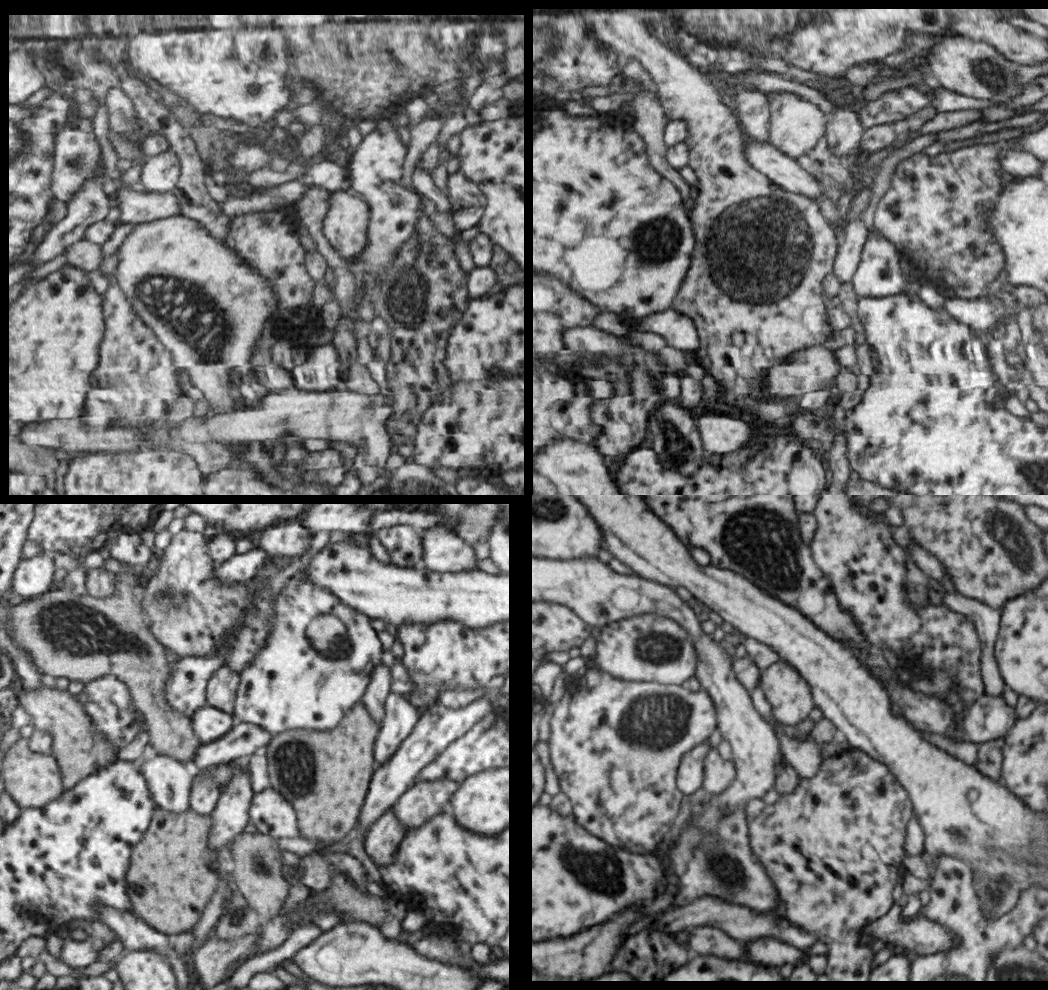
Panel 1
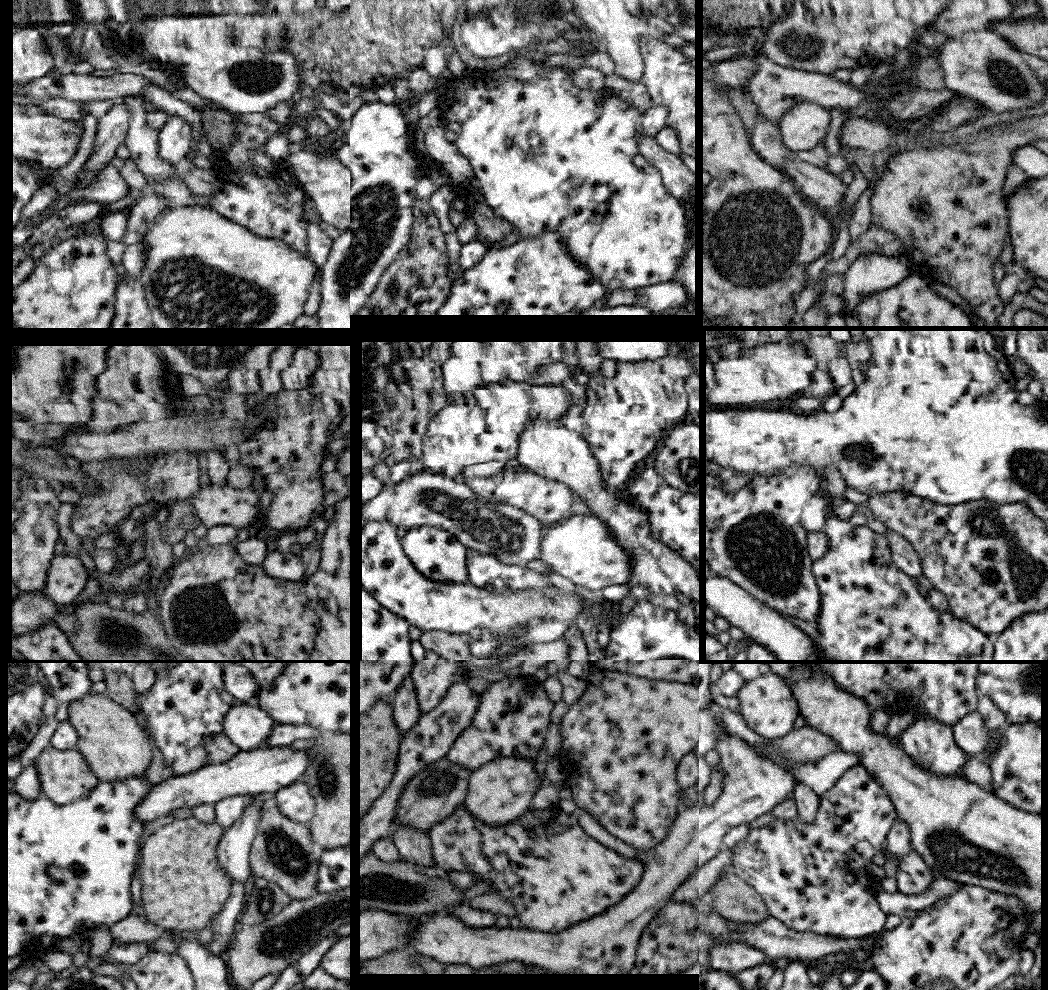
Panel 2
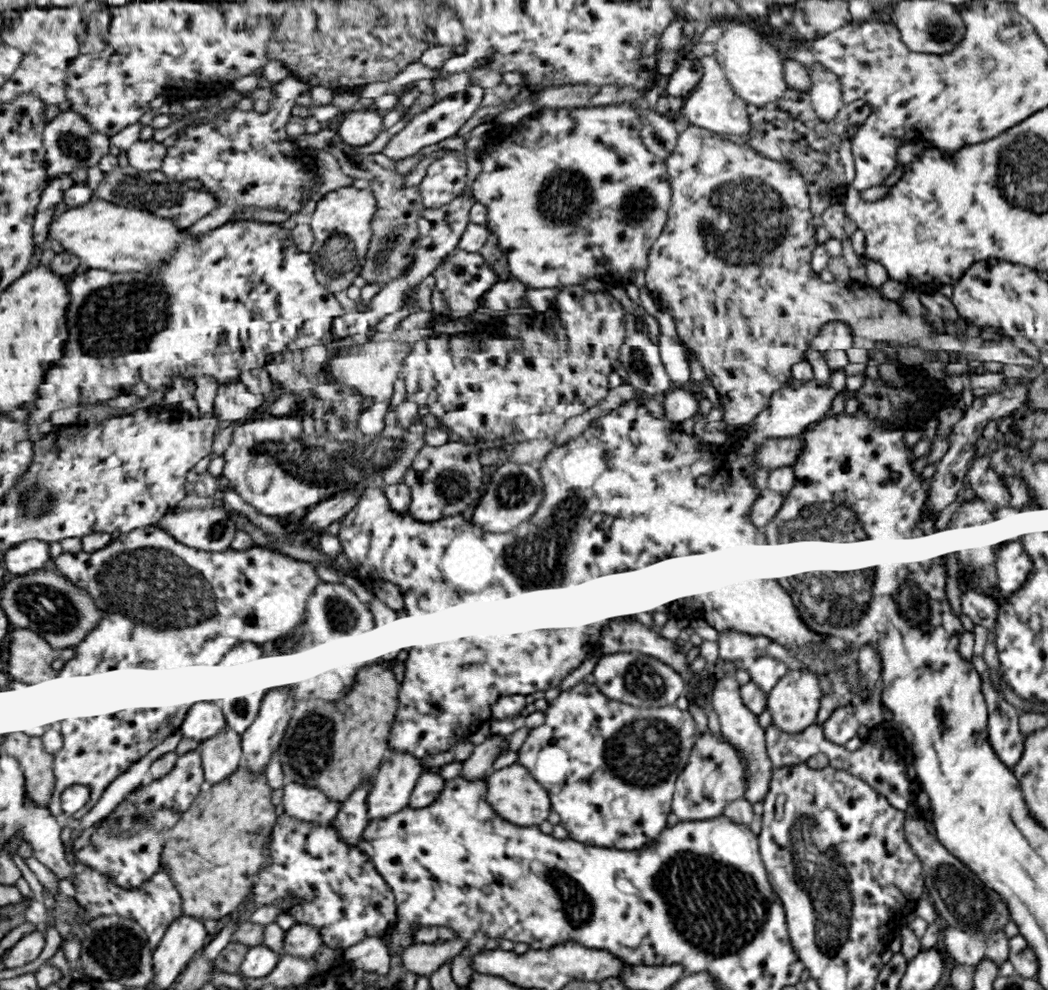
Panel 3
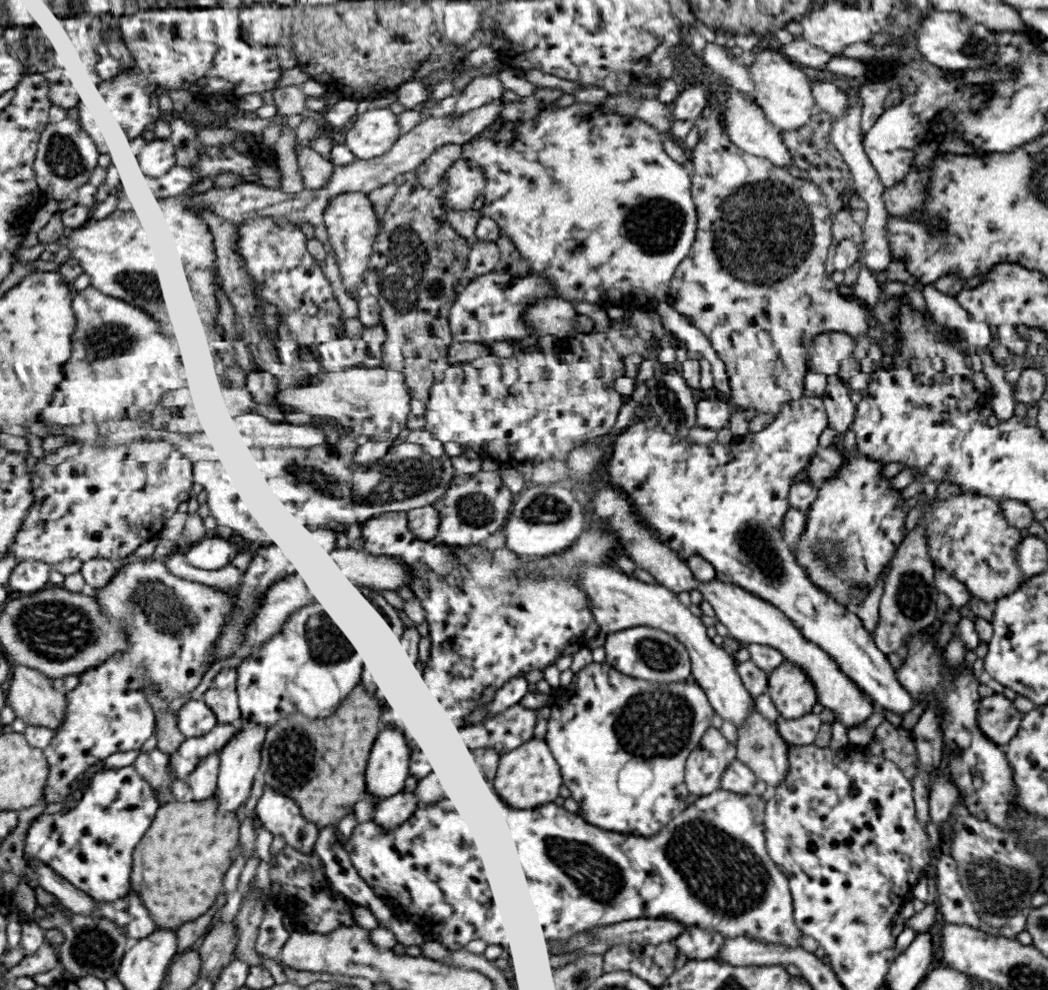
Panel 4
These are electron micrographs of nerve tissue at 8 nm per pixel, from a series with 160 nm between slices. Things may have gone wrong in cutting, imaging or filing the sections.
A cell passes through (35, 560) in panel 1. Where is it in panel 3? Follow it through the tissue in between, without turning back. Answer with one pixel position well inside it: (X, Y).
(28, 557)

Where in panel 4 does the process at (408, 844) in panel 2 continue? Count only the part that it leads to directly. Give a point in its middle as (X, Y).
(389, 814)

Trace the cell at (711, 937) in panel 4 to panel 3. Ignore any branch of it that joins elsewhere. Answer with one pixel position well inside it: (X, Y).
(657, 980)

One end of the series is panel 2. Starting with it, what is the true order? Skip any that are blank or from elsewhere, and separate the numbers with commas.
2, 1, 4, 3

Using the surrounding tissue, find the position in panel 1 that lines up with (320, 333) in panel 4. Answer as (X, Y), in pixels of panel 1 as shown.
(319, 352)

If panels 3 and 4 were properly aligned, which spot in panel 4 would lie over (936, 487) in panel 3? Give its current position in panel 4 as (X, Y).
(942, 495)

